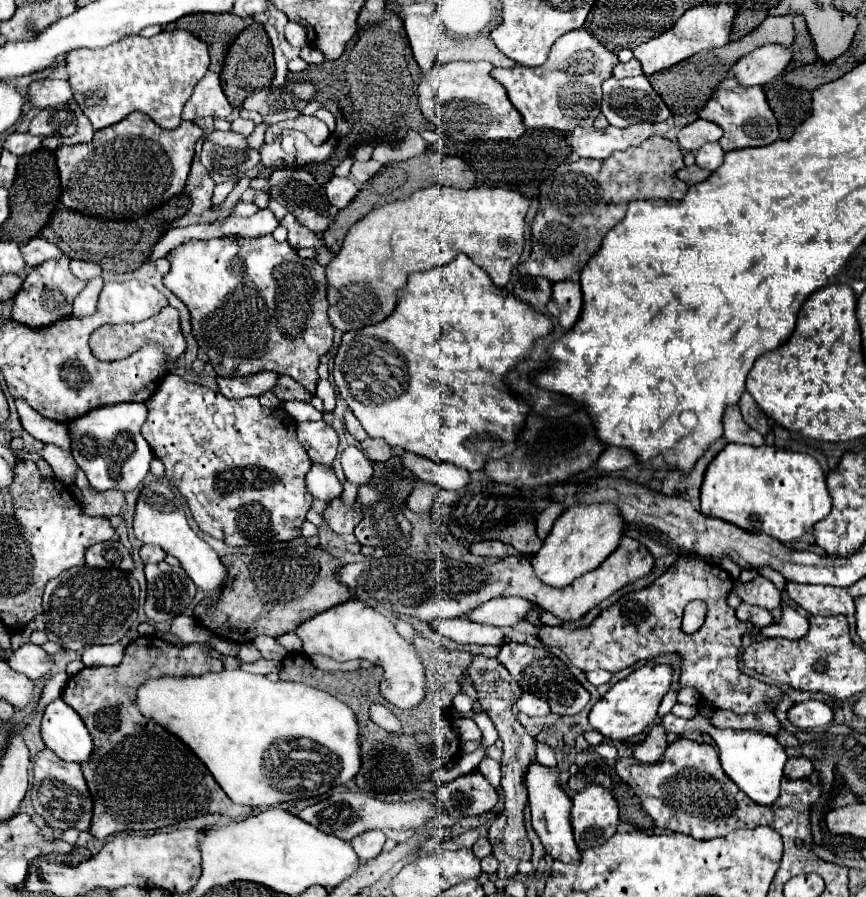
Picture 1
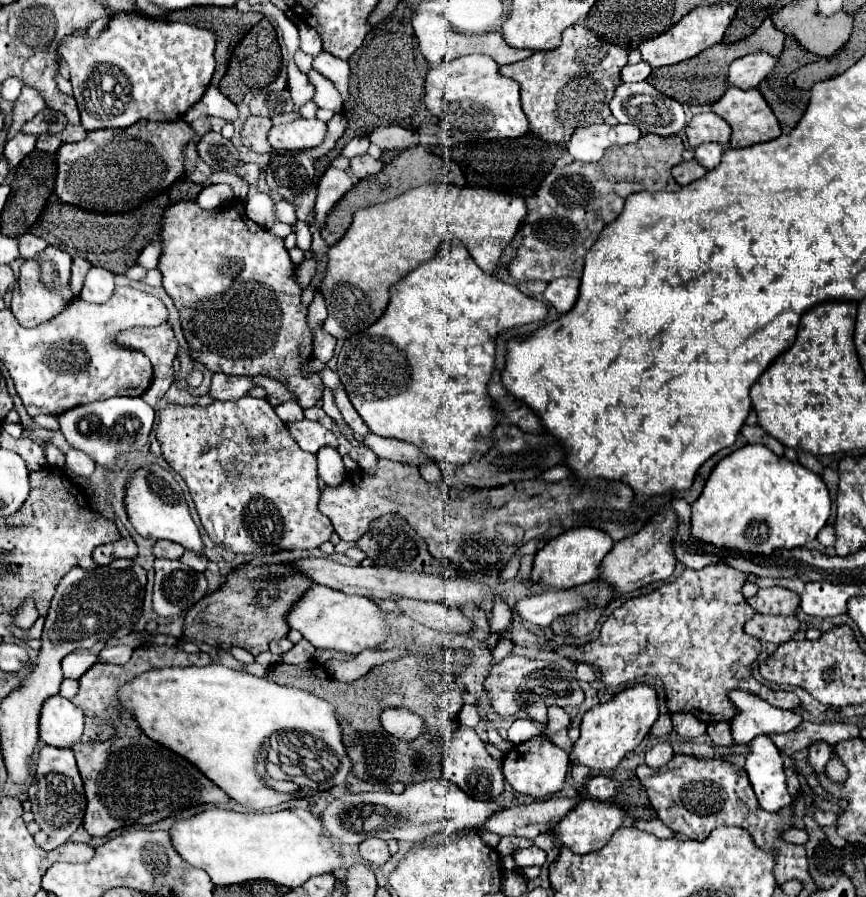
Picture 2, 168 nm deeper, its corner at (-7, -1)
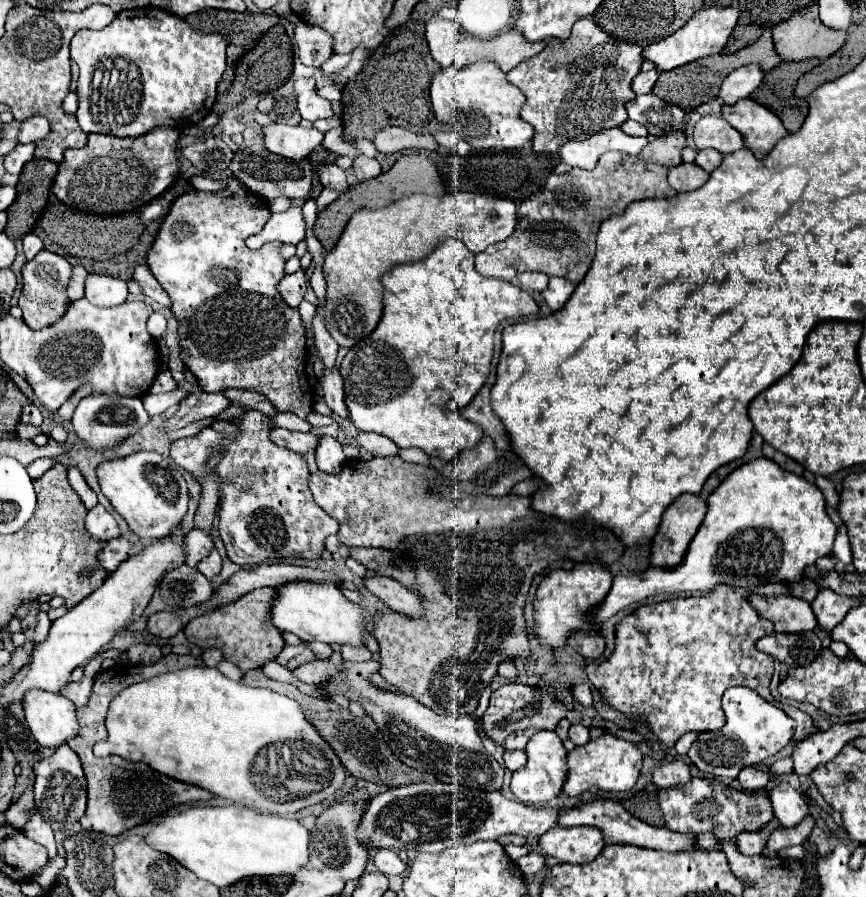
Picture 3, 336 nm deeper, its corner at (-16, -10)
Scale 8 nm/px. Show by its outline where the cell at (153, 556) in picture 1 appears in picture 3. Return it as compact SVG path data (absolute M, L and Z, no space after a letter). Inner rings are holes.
M192 530L184 542L184 564L196 566L212 550L212 546L214 544L208 534L204 534L202 530Z

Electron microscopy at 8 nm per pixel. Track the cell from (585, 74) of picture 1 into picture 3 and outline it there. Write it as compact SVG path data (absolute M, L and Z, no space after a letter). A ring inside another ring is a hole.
M586 16L574 24L572 34L566 42L548 40L548 46L538 56L532 56L526 62L518 64L514 70L510 70L508 82L518 86L526 96L526 104L520 116L536 130L534 150L558 152L558 146L562 146L568 140L584 140L590 134L596 134L598 130L620 126L626 120L624 104L634 98L630 84L632 78L640 72L640 64L642 64L642 48L638 44L610 38L600 26L594 24L592 16Z

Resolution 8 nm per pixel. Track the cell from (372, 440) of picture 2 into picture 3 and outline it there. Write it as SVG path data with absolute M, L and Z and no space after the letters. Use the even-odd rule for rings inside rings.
M360 432L358 442L360 442L362 448L372 452L374 456L398 456L398 452L400 452L400 448L390 438L384 438L380 434Z

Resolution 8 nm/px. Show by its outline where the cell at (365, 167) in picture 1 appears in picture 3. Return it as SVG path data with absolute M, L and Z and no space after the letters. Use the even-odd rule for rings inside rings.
M358 156L354 160L354 174L356 178L362 182L362 180L370 180L370 178L376 178L378 174L382 172L380 164L374 160L374 158L366 158L366 156Z

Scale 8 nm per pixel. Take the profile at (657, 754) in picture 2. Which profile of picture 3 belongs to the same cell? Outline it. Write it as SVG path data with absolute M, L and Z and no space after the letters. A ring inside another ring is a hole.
M674 760L674 762L664 762L654 770L654 784L656 786L676 786L676 784L684 784L688 782L690 770L688 764L682 760Z

